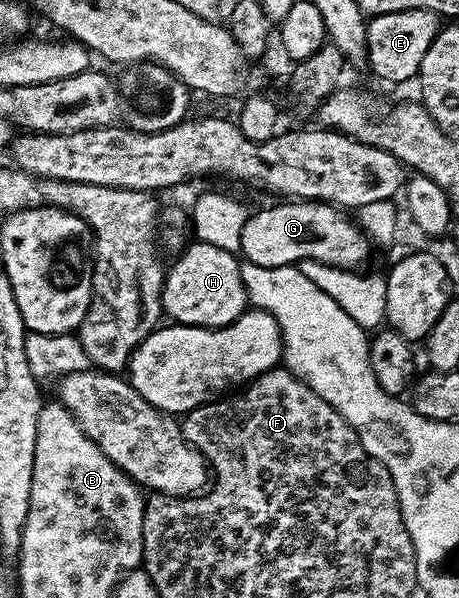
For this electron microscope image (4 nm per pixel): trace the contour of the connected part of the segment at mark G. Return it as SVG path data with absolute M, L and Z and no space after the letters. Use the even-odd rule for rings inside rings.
M295 199L292 201L280 202L267 209L256 211L247 219L243 227L243 235L240 236L240 252L250 264L263 267L277 267L295 265L304 259L315 259L328 265L340 267L355 267L367 255L370 242L360 226L355 222L351 223L346 212L338 206L329 202L306 201Z

